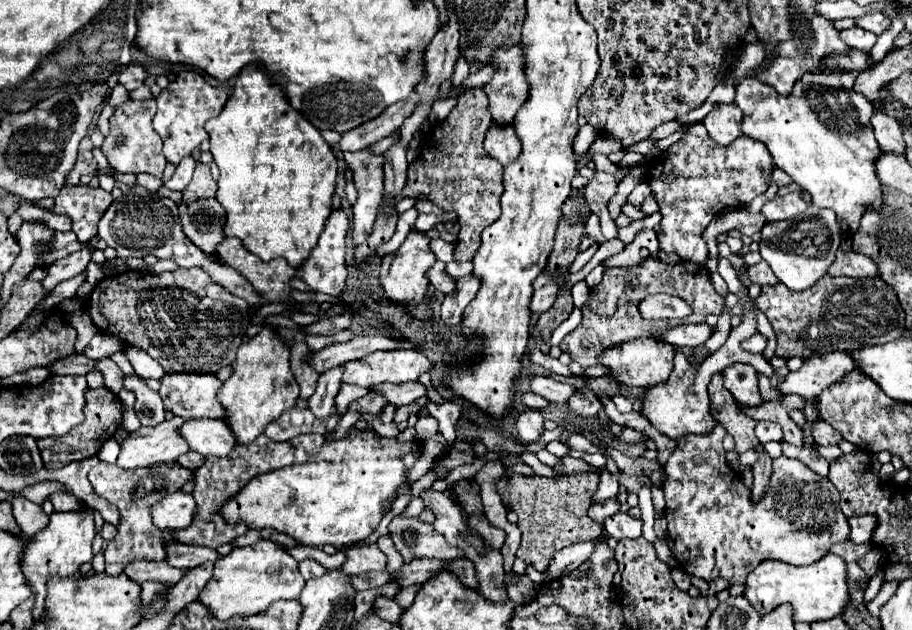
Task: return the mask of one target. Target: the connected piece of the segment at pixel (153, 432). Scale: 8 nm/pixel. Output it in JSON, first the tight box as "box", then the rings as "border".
{"box":[117,418,189,470],"border":[[[173,418],[169,422],[161,422],[157,426],[141,426],[121,444],[117,466],[125,470],[133,470],[139,466],[151,466],[159,462],[177,460],[183,452],[189,450],[185,440],[177,436],[177,428],[181,426],[181,418]]]}

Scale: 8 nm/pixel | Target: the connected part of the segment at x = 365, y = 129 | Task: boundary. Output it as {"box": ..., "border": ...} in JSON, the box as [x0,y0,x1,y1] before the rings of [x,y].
{"box":[335,90,419,152],"border":[[[413,90],[407,100],[399,100],[395,104],[391,104],[381,116],[361,124],[361,126],[357,126],[353,130],[343,132],[341,140],[337,142],[335,148],[339,152],[361,150],[361,148],[367,148],[367,146],[379,142],[381,138],[391,136],[403,124],[403,120],[409,118],[409,114],[415,112],[417,102],[419,102],[419,94]]]}

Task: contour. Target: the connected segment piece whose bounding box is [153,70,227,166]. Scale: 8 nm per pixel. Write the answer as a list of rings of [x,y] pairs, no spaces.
[[[177,72],[177,78],[157,96],[157,114],[153,118],[155,132],[163,138],[163,154],[167,160],[177,166],[181,158],[189,156],[203,140],[207,140],[205,122],[209,118],[215,118],[221,114],[223,106],[227,102],[227,94],[221,88],[213,88],[205,82],[205,78],[197,72]]]

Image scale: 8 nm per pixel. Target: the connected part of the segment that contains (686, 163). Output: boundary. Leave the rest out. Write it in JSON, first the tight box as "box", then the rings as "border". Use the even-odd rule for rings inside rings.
{"box":[643,122,773,264],"border":[[[701,122],[689,124],[685,136],[669,146],[667,156],[659,158],[643,178],[663,214],[663,234],[659,234],[661,250],[675,252],[681,260],[705,264],[709,250],[701,232],[713,220],[713,214],[719,214],[721,206],[747,206],[755,196],[769,188],[771,172],[773,160],[761,142],[739,136],[733,144],[721,146],[709,138]]]}

